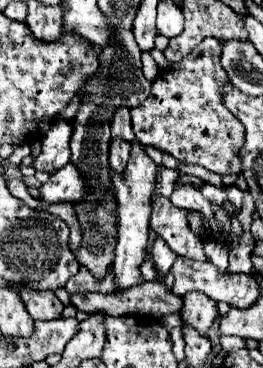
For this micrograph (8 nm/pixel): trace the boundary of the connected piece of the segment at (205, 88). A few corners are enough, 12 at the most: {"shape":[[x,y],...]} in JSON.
{"shape":[[204,38],[132,108],[136,140],[240,172],[220,40]]}

